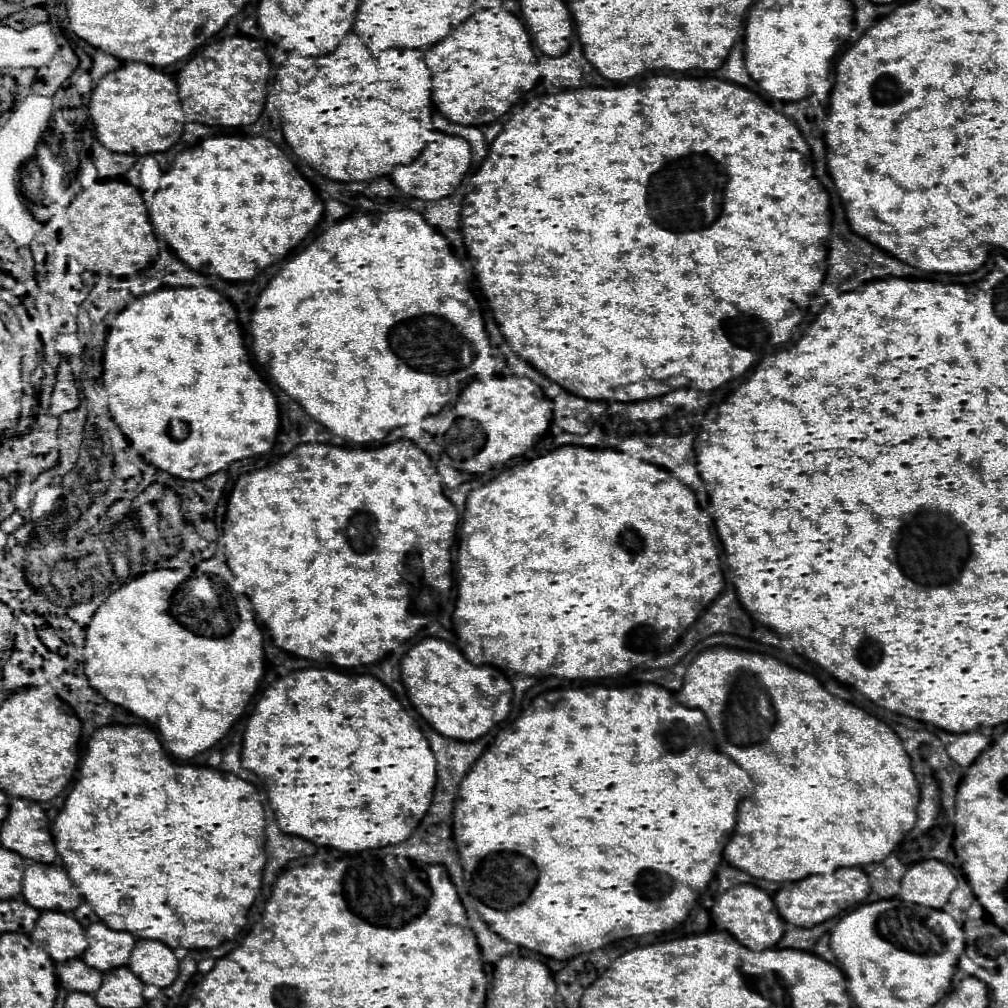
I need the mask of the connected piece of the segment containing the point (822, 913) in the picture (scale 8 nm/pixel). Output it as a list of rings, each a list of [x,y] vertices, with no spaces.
[[[841,868],[829,876],[811,874],[797,882],[789,882],[773,896],[773,902],[777,906],[777,914],[781,914],[785,922],[793,926],[813,926],[827,920],[835,912],[847,908],[849,904],[863,900],[867,892],[869,892],[869,876],[865,872],[861,872],[859,868]]]

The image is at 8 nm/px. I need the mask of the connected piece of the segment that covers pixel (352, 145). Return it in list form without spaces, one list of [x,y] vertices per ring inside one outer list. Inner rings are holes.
[[[347,34],[341,40],[341,44],[337,46],[337,50],[333,50],[333,54],[311,56],[311,58],[289,54],[285,58],[285,62],[281,64],[277,74],[297,78],[297,80],[275,80],[275,84],[272,86],[275,91],[285,91],[277,94],[277,104],[279,104],[281,126],[283,126],[283,137],[286,143],[303,162],[309,164],[311,168],[315,168],[317,172],[321,172],[323,176],[331,178],[331,180],[339,180],[339,182],[359,180],[359,182],[363,182],[363,180],[371,180],[371,178],[381,176],[381,174],[389,174],[395,166],[407,166],[409,162],[413,162],[413,158],[431,140],[431,134],[433,134],[433,124],[431,124],[431,80],[433,80],[433,76],[429,74],[429,68],[425,66],[421,50],[385,50],[379,56],[371,56],[357,36]]]

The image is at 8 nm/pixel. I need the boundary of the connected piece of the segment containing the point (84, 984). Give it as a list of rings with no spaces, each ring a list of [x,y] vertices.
[[[79,958],[61,962],[59,976],[69,986],[69,990],[77,990],[85,994],[95,994],[97,986],[101,986],[101,972],[87,968]]]

